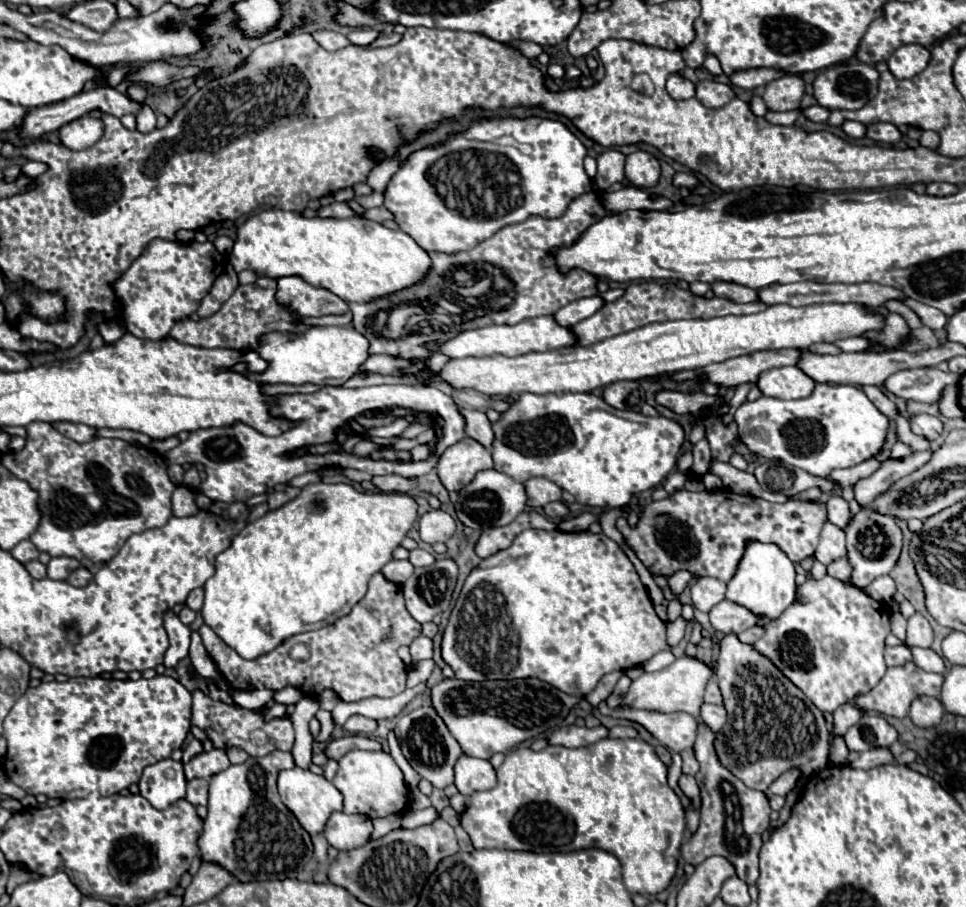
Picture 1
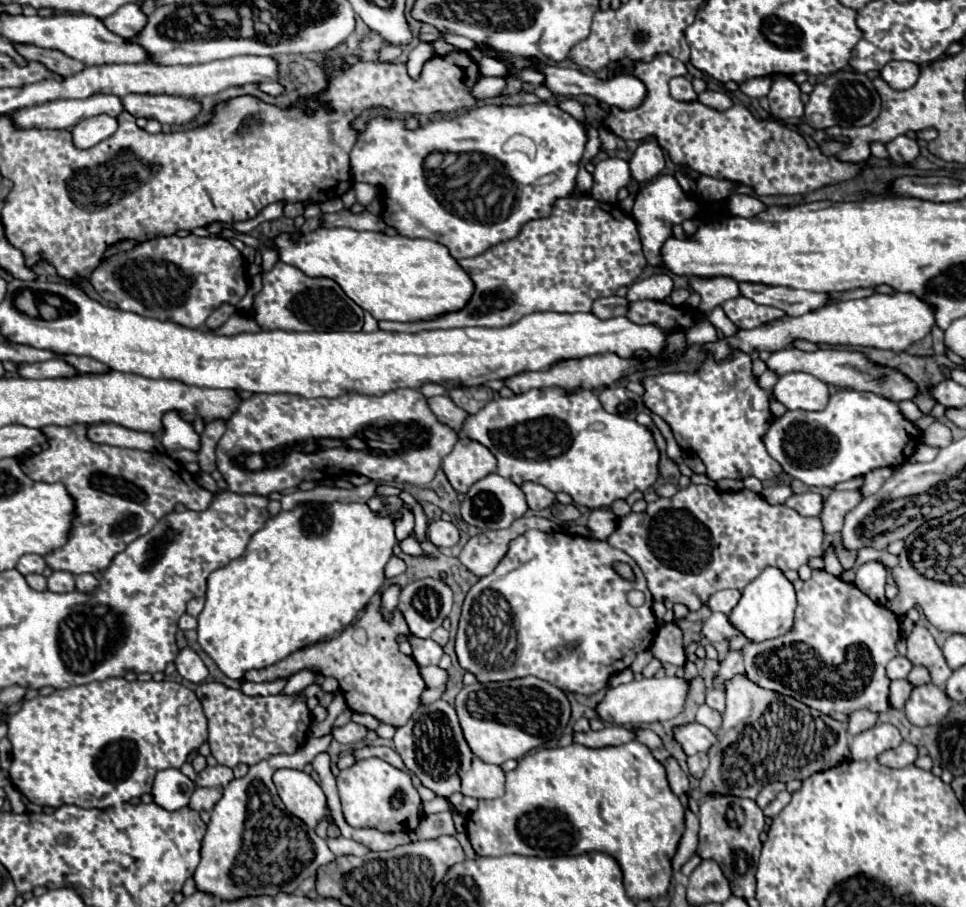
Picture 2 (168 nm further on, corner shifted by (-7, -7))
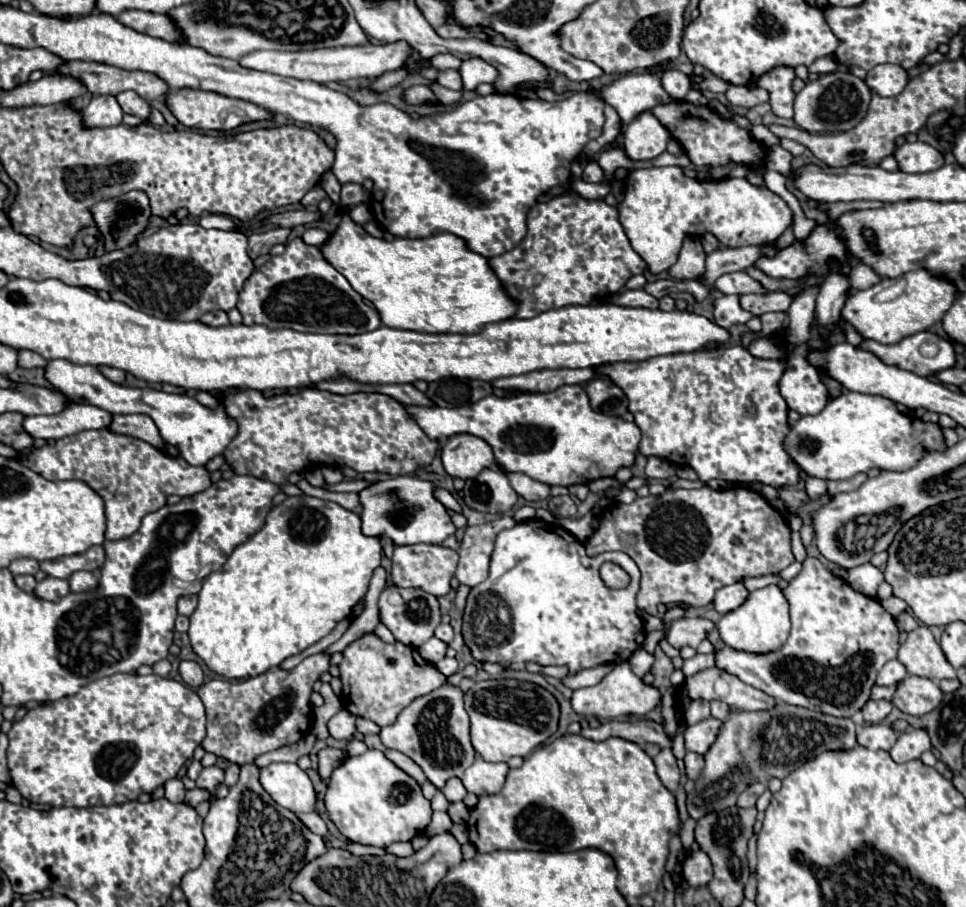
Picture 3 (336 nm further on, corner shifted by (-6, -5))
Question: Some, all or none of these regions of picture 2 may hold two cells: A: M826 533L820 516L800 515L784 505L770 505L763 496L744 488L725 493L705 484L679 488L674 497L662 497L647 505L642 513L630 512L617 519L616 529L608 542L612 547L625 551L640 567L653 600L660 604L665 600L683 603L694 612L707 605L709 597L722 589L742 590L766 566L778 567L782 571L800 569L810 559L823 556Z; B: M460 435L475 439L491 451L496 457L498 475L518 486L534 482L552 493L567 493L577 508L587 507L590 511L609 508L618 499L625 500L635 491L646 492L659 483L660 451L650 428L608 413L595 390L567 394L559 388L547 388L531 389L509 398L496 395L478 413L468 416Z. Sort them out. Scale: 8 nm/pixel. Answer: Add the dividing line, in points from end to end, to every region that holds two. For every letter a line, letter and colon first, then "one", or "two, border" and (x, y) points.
A: one
B: one

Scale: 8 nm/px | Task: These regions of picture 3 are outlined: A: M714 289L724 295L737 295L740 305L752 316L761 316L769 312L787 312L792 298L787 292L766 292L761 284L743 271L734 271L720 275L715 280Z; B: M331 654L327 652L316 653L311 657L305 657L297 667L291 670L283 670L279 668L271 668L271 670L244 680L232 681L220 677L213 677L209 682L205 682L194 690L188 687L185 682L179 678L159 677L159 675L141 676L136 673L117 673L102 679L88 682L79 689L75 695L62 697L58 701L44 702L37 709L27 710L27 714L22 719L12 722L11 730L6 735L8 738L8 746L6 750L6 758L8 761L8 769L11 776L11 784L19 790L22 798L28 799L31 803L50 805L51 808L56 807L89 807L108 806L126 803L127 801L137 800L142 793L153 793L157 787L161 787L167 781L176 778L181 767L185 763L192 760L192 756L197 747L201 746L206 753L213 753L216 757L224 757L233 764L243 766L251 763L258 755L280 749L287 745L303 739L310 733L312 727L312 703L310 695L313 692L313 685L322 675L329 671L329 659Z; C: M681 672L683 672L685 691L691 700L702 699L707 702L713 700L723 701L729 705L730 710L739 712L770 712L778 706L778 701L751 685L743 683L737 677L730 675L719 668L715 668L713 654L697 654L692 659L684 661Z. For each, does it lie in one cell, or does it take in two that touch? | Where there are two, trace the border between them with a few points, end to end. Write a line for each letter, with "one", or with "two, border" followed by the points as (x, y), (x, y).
A: two, border (766, 292), (748, 292), (743, 293), (739, 297)
B: two, border (196, 690), (205, 713), (205, 733), (200, 742), (201, 745)
C: two, border (714, 666), (703, 668), (685, 678)

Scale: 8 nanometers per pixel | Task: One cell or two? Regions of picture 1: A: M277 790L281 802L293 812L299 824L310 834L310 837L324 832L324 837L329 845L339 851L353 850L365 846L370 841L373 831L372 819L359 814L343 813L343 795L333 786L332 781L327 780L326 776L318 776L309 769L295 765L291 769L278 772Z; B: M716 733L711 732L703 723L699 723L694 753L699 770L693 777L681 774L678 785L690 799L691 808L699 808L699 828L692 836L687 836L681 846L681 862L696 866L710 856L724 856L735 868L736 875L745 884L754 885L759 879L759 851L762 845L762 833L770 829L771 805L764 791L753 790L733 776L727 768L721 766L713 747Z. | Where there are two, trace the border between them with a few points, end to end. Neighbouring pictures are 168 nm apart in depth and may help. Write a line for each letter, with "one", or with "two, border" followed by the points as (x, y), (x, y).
A: two, border (341, 811), (335, 810), (330, 815), (325, 822), (324, 831)
B: two, border (694, 777), (699, 790), (699, 807)

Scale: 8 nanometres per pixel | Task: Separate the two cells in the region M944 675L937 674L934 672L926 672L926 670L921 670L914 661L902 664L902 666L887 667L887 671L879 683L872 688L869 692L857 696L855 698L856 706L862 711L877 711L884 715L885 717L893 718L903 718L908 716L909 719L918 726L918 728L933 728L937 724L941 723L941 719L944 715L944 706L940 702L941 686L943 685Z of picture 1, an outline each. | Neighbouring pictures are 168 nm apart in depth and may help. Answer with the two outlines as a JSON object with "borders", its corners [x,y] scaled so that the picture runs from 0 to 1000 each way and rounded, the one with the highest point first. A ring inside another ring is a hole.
{"borders":[[[[946,729],[934,734],[918,735],[910,753],[900,763],[885,770],[886,778],[892,784],[908,784],[916,791],[935,792],[940,789],[943,775],[949,767],[973,768],[977,744],[953,739]]],[[[949,767],[944,772],[940,792],[950,803],[966,803],[974,797],[977,784],[973,768]]]]}

